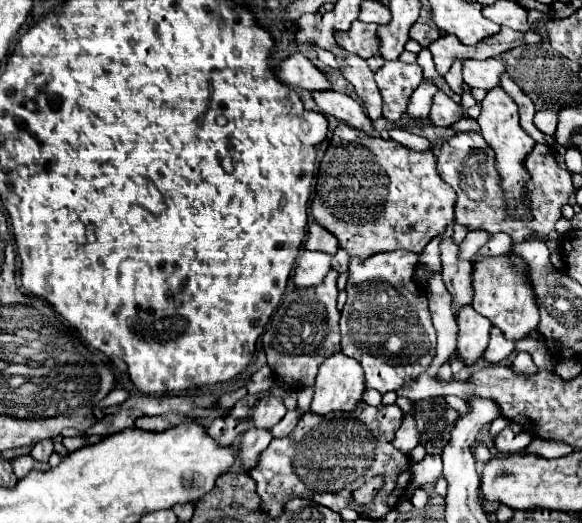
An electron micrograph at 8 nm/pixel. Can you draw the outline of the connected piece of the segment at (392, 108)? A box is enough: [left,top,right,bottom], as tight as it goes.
[374,60,422,121]

